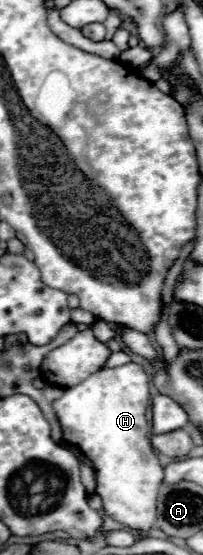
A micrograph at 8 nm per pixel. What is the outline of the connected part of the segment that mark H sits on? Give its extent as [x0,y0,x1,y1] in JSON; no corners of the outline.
[52,363,164,531]

